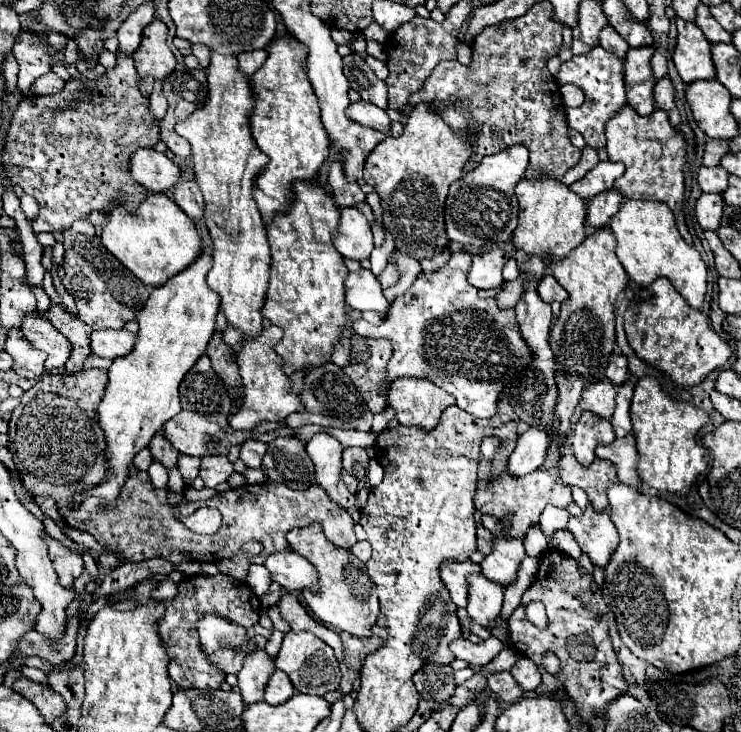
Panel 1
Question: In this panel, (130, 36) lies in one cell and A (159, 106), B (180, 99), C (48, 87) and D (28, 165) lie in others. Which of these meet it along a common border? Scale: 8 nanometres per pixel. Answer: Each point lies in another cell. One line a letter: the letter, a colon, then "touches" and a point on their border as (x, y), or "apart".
A: apart
B: apart
C: apart
D: touches (125, 52)

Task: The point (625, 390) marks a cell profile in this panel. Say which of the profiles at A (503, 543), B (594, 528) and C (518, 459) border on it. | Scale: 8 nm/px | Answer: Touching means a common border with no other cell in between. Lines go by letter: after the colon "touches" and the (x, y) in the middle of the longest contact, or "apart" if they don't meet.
A: apart
B: apart
C: apart

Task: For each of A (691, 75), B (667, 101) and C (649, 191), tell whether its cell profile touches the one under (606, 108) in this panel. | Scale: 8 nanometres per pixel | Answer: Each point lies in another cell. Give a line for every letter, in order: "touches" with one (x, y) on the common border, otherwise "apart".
A: apart
B: apart
C: touches (607, 121)

